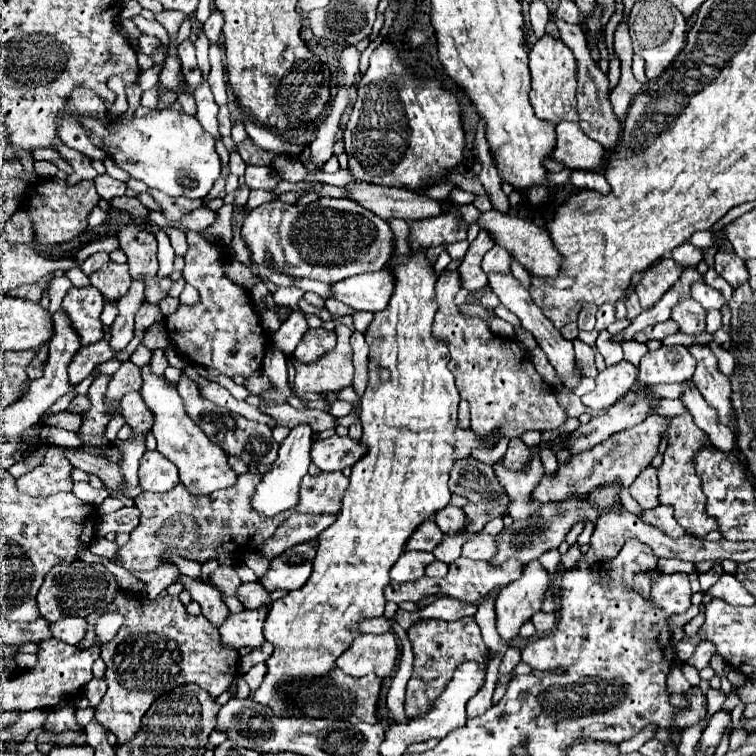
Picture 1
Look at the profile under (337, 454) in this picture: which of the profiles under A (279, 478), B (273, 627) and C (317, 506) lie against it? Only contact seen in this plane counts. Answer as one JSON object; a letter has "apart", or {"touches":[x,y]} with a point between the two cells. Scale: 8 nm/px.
{"A":{"touches":[309,453]},"B":{"touches":[364,454]},"C":{"touches":[331,471]}}

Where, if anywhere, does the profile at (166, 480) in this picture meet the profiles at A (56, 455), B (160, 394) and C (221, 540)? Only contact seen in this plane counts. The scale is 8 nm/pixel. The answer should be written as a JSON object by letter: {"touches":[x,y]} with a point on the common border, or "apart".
{"A":"apart","B":{"touches":[172,463]},"C":{"touches":[163,491]}}

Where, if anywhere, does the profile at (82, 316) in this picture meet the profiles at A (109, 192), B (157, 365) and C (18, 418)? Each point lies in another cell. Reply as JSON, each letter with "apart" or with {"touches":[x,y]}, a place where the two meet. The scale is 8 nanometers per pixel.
{"A":"apart","B":"apart","C":{"touches":[72,325]}}

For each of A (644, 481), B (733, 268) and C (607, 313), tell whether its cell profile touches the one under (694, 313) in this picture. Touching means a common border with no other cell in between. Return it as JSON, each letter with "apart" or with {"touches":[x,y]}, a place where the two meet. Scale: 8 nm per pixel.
{"A":"apart","B":"apart","C":"apart"}

